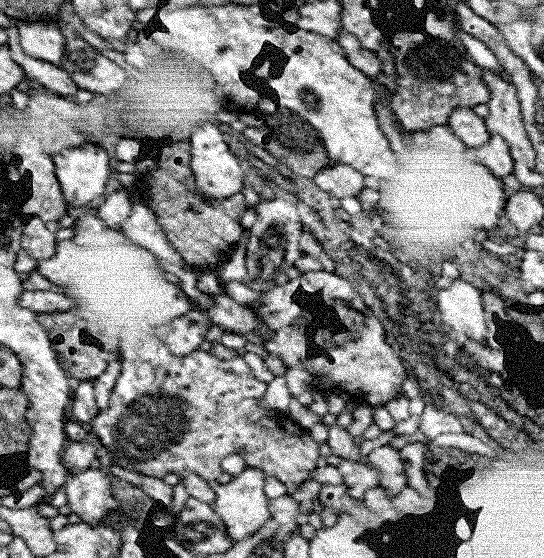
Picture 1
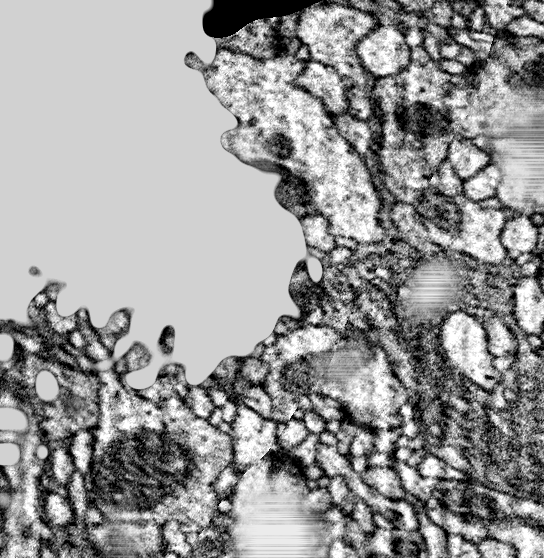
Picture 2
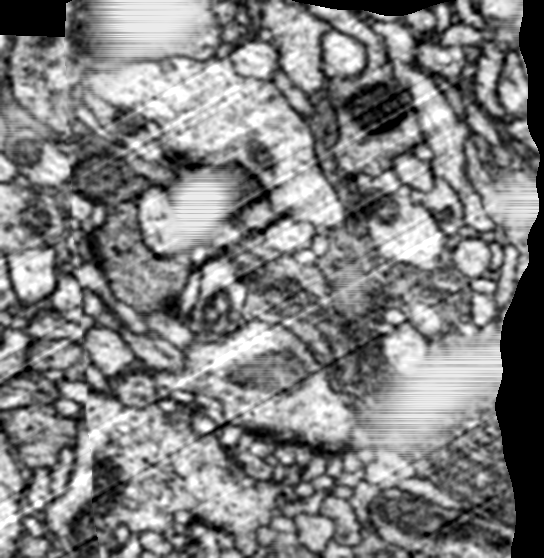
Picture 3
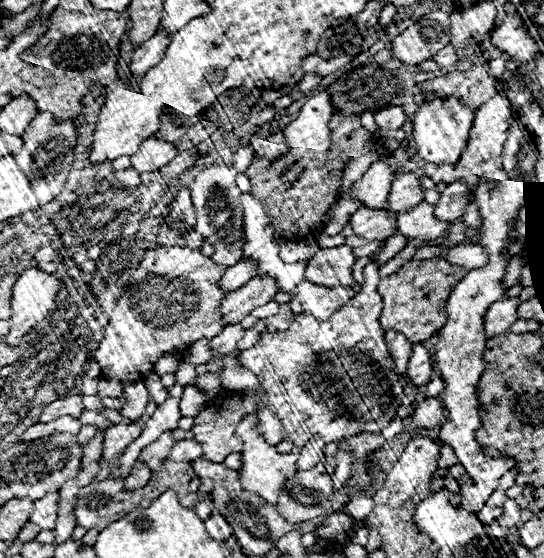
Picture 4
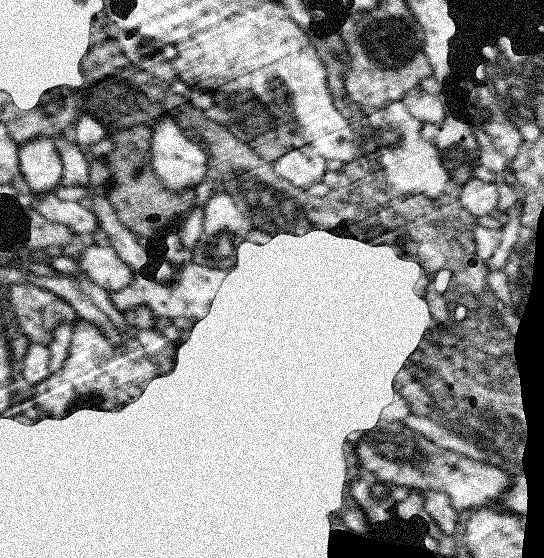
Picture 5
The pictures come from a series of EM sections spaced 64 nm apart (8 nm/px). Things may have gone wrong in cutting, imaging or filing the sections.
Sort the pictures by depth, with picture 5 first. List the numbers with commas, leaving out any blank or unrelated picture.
5, 3, 1, 4, 2

